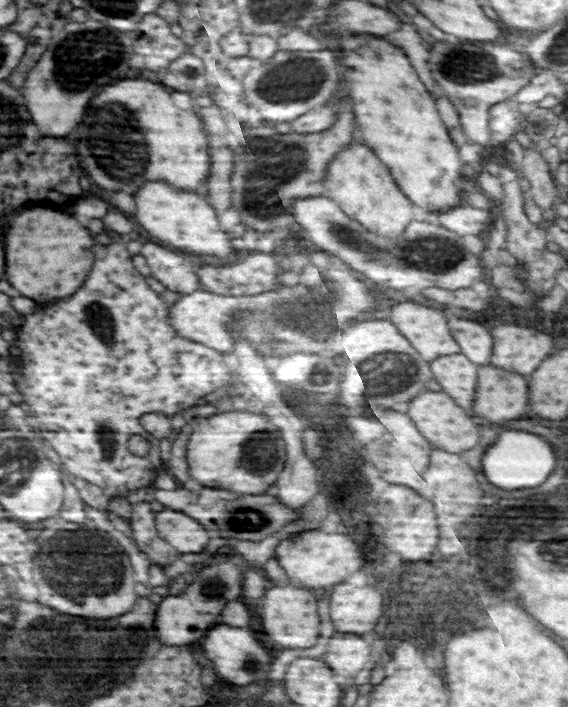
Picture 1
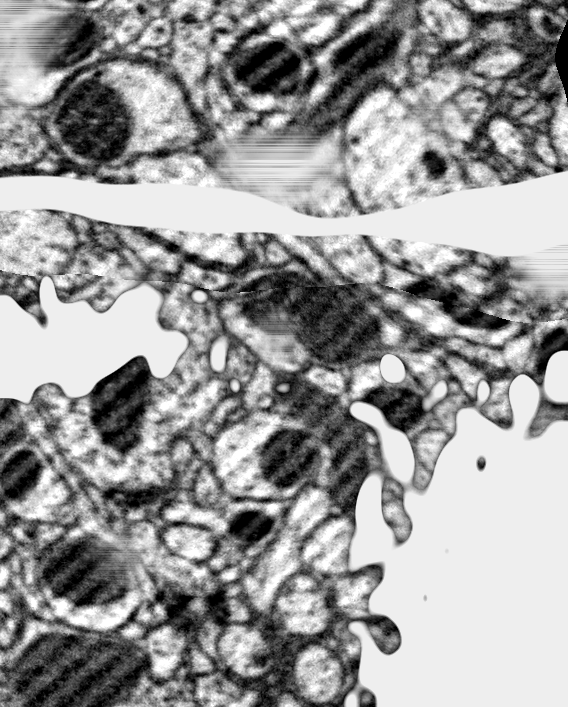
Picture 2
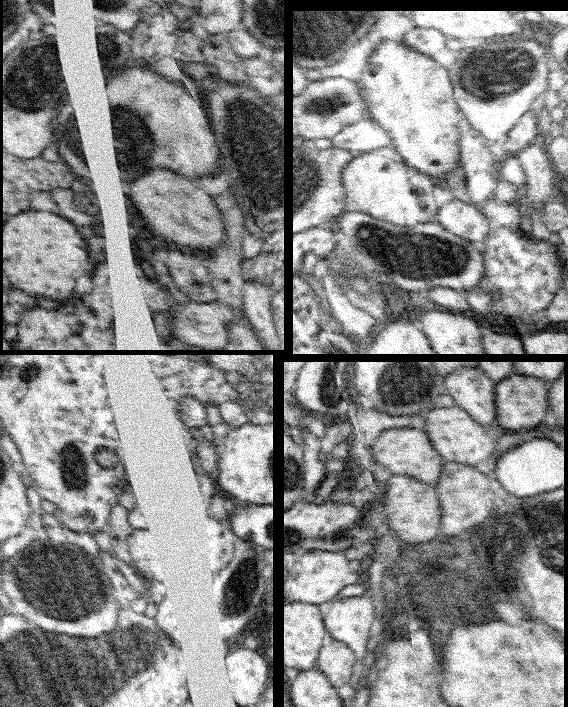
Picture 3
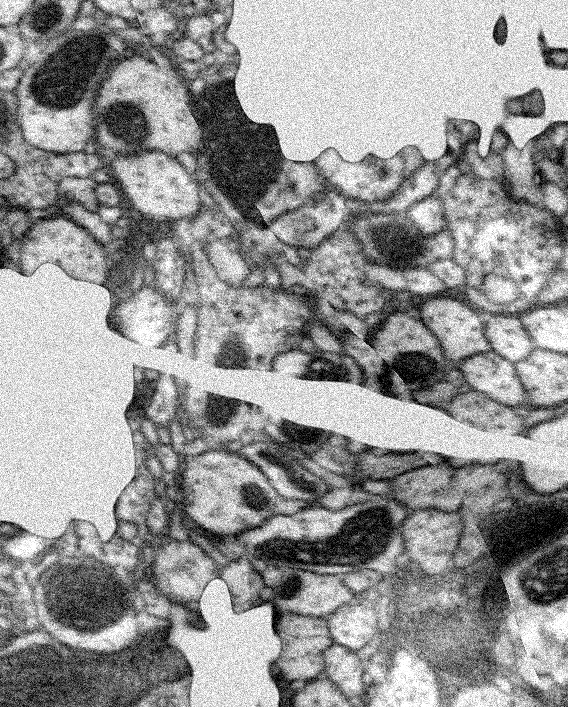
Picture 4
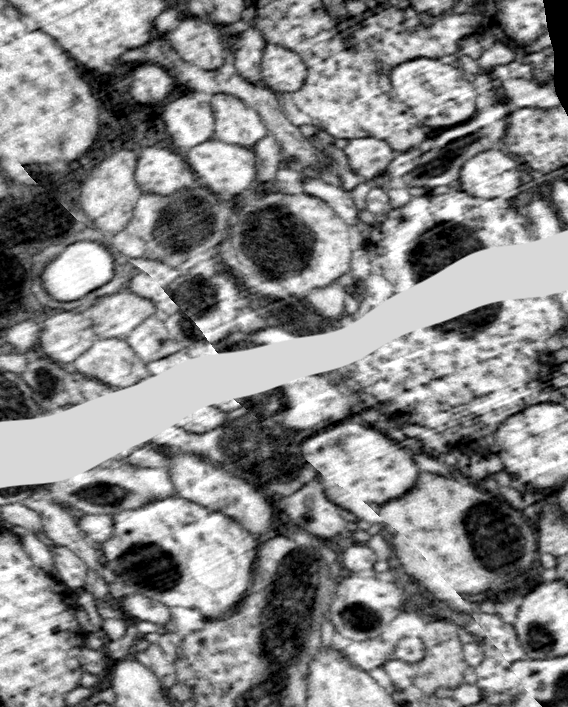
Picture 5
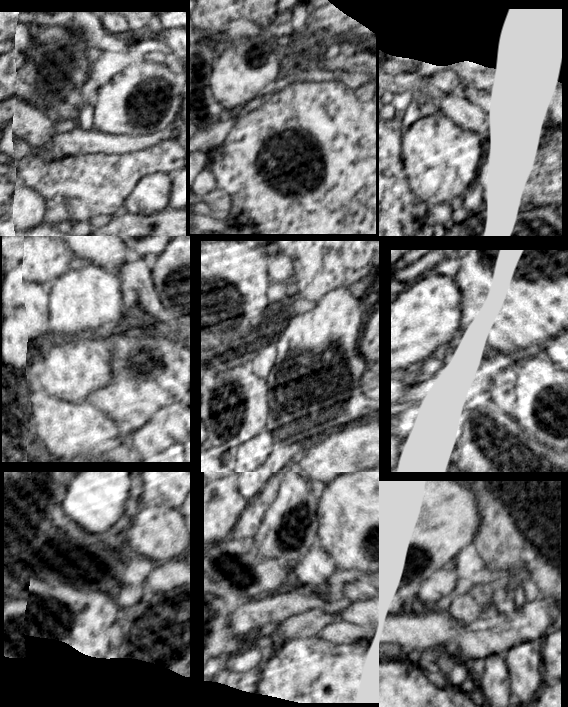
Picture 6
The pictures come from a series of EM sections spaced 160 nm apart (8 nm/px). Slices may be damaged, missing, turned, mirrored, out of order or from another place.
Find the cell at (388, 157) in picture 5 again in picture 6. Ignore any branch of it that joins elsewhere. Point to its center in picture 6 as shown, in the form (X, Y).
(150, 196)

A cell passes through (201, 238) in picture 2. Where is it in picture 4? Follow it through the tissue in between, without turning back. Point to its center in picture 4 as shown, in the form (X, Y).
(155, 183)

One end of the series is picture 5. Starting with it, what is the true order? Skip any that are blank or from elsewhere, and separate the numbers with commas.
5, 6, 2, 1, 3, 4

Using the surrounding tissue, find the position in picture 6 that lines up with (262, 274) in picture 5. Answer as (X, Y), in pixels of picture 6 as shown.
(241, 332)

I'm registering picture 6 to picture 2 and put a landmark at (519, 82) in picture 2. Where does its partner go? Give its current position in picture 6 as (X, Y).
(466, 666)

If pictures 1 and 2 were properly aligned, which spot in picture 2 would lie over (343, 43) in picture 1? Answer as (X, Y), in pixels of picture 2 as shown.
(329, 48)

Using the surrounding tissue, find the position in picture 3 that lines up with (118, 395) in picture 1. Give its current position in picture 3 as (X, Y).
(85, 398)

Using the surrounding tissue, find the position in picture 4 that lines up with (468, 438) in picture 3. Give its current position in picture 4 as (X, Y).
(477, 415)

